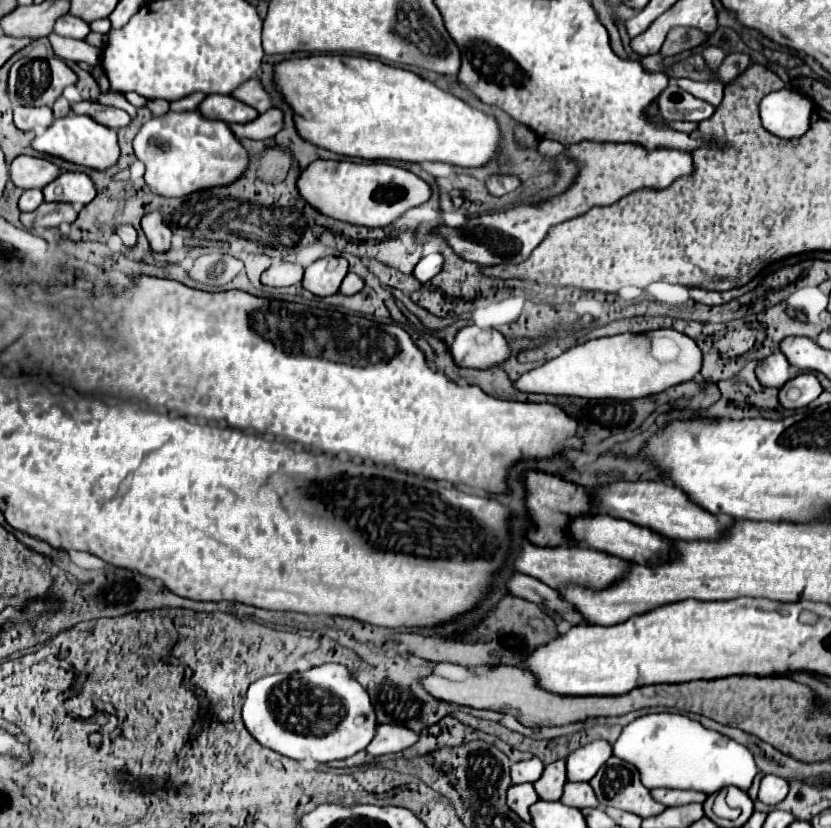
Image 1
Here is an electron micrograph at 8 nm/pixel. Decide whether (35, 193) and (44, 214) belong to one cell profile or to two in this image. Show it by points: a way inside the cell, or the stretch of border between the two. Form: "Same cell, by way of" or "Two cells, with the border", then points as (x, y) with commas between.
Two cells, with the border (21, 213), (33, 212), (44, 201)

